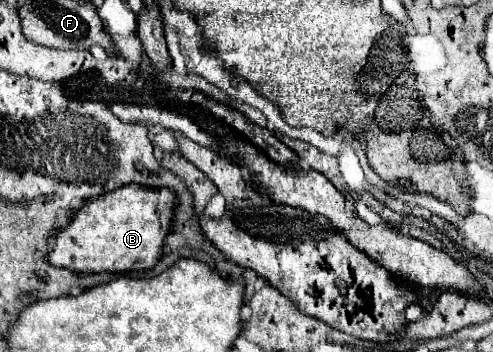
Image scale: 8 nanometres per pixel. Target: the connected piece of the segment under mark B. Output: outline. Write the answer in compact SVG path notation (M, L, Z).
M128 184L114 192L86 200L84 206L74 212L70 224L58 232L56 244L46 256L48 264L72 270L76 274L122 274L154 268L162 256L164 238L170 232L174 208L172 196L174 192L166 188L154 190L138 184Z

